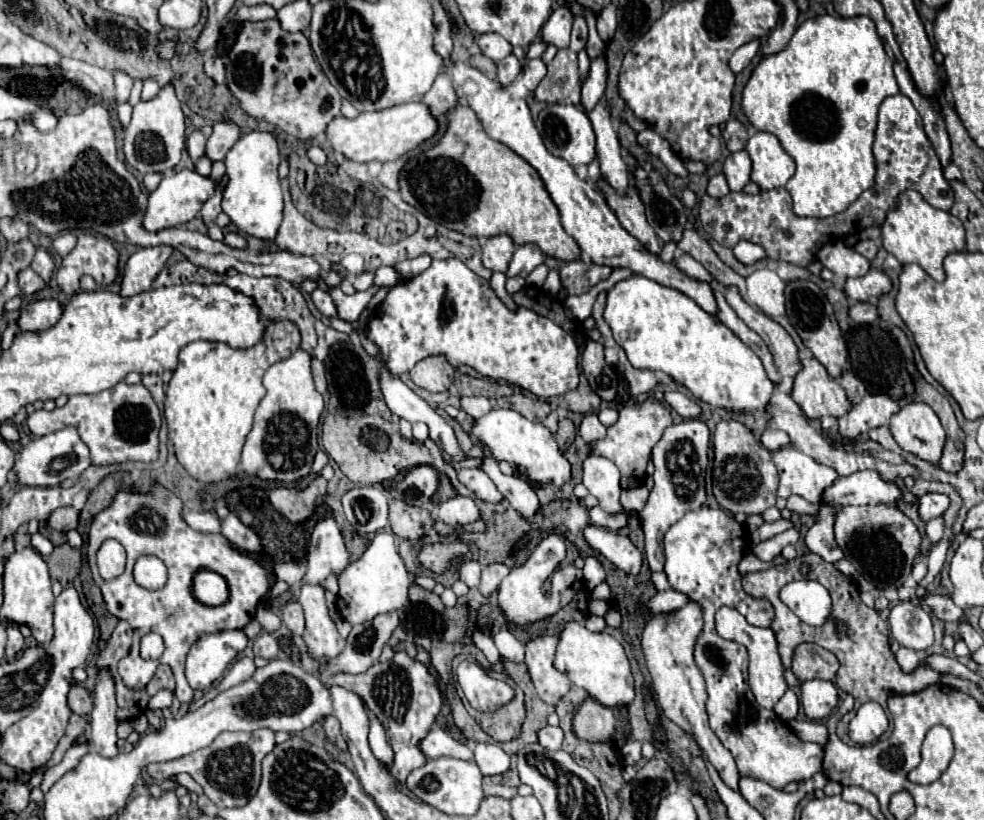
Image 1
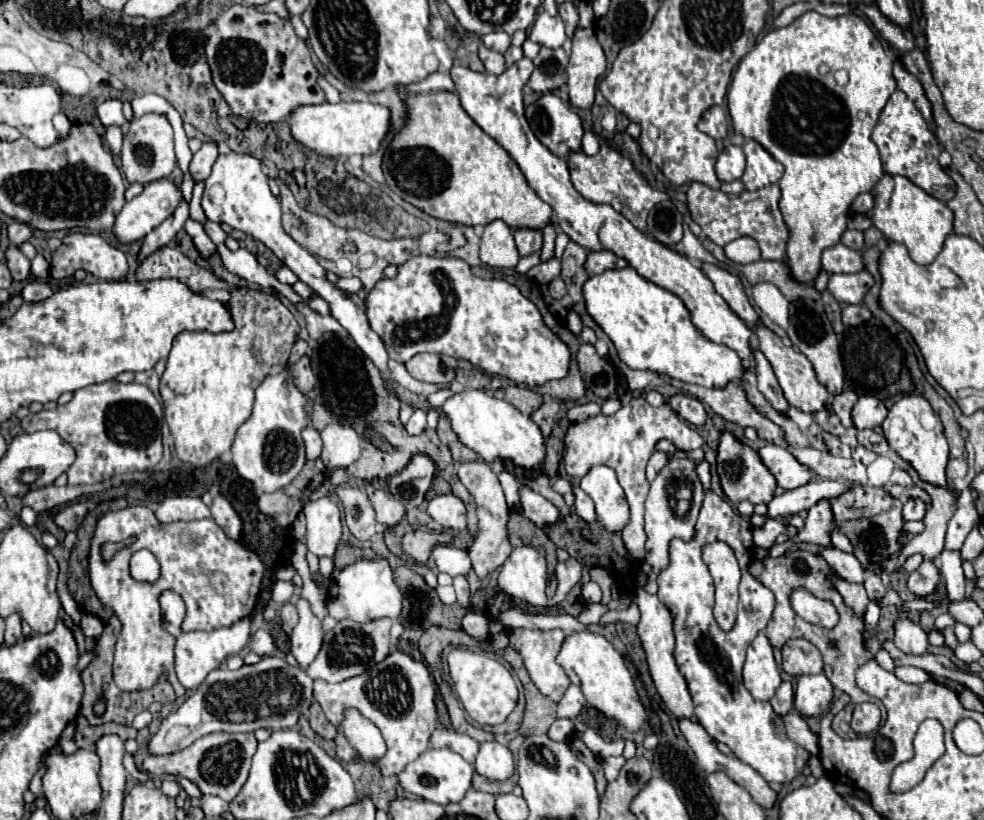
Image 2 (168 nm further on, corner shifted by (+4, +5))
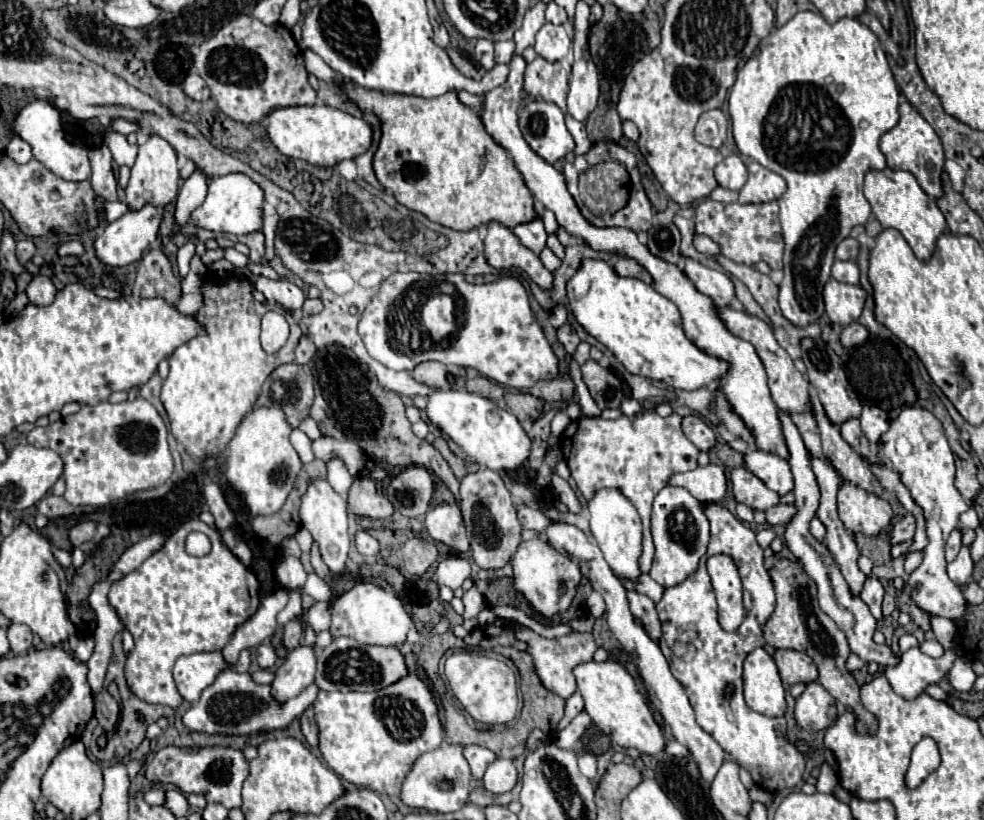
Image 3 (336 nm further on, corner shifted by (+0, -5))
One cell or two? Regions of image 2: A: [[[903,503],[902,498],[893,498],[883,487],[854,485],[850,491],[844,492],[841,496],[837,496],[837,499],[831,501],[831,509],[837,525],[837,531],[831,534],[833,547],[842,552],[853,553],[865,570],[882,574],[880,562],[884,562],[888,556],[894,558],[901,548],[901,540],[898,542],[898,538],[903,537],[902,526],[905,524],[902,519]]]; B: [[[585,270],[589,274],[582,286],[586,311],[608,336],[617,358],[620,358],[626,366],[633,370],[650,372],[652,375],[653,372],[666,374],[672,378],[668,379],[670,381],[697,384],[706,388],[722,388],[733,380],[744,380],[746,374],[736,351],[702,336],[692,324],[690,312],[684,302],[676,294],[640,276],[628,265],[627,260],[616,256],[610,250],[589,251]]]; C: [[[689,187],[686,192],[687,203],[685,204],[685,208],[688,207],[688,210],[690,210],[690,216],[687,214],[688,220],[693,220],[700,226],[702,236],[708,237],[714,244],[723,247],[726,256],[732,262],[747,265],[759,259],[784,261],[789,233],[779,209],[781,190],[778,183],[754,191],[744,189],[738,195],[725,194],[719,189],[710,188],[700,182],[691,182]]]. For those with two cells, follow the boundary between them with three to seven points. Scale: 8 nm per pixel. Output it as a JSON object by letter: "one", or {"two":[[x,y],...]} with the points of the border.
{"A":{"two":[[837,531],[839,530],[849,539],[853,545],[853,552]]},"B":{"two":[[627,265],[620,268],[613,267],[600,273],[589,275]]},"C":{"two":[[723,247],[736,237],[748,236],[757,243],[761,258]]}}

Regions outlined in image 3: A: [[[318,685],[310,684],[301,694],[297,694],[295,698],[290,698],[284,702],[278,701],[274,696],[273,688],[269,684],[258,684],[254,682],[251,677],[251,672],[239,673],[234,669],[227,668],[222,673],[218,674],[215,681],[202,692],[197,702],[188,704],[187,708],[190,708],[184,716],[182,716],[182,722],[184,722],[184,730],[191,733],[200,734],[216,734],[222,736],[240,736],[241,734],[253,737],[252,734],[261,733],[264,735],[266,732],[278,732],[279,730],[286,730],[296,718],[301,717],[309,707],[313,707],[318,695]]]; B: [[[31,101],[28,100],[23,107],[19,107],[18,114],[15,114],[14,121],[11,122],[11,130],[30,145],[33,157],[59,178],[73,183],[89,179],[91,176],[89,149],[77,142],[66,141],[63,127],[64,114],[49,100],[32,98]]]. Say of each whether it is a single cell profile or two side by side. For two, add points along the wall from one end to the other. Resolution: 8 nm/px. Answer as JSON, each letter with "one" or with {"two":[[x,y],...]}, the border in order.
{"A":"one","B":"one"}

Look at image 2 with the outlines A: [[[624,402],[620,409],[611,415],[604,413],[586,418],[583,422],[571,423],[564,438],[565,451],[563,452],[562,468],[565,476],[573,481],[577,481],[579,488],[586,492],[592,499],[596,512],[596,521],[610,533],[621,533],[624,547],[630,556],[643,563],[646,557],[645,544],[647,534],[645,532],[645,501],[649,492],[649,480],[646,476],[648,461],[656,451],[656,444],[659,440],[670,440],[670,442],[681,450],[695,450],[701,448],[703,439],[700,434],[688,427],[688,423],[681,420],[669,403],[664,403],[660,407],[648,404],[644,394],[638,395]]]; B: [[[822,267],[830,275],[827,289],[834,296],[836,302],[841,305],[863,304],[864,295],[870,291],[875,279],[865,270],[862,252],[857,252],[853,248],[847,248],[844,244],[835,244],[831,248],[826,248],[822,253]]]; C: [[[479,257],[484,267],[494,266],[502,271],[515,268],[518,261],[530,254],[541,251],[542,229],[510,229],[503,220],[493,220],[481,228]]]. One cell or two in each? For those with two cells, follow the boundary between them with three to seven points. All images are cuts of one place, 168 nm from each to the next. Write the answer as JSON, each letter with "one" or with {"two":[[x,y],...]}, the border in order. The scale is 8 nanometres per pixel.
{"A":{"two":[[577,481],[594,465],[605,464],[616,474],[630,513],[629,521],[621,533]]},"B":{"two":[[864,270],[835,272],[830,275]]},"C":{"two":[[513,229],[513,240],[517,252],[522,257]]}}

